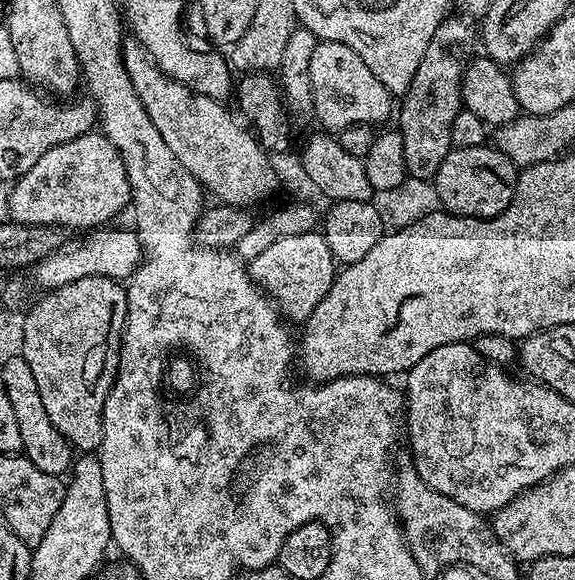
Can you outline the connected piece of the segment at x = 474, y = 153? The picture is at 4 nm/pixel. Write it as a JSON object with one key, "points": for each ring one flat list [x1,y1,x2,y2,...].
{"points":[[484,143,479,146,454,148,452,152,447,154,447,158,443,158,443,166,439,166,431,183,438,192,438,202,444,211,454,212,456,216,474,216,490,220,503,210,507,210,507,206,515,194,518,171,517,165,511,162,511,158,507,158,507,154,503,154,496,146]]}

